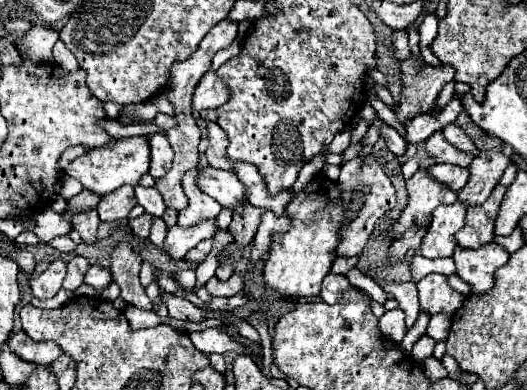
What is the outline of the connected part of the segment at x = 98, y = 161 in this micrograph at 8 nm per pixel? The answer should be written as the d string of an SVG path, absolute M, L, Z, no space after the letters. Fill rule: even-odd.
M144 135L140 137L128 137L128 139L118 139L114 147L100 147L92 149L86 155L74 159L64 171L78 179L84 189L104 197L110 191L116 191L122 185L138 185L140 177L148 171L150 167L150 149L148 149L148 139Z

